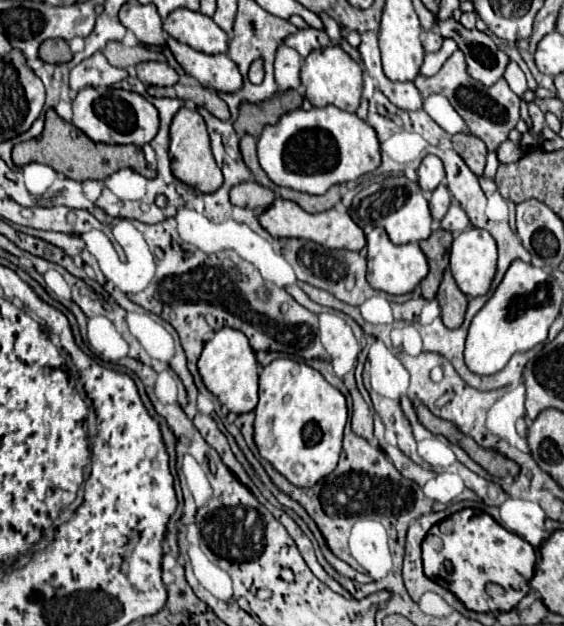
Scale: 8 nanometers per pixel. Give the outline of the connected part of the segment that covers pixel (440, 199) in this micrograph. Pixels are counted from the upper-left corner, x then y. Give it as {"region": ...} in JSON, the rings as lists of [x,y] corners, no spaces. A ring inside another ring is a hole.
{"region":[[[439,185],[439,187],[433,191],[431,199],[429,199],[429,211],[431,211],[433,221],[441,221],[441,219],[445,217],[445,213],[447,213],[449,205],[451,205],[449,189],[447,189],[445,185]]]}

